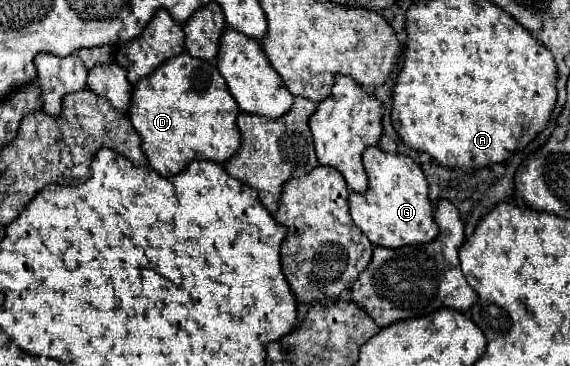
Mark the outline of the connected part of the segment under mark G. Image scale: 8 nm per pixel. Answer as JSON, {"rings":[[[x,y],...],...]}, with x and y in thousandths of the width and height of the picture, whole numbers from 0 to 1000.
{"rings":[[[663,399],[642,404],[635,437],[649,503],[639,530],[611,530],[611,568],[621,612],[646,645],[646,656],[677,678],[747,667],[761,656],[768,645],[768,617],[758,590],[751,497],[737,448],[730,448],[719,426],[702,415],[674,415]]]}

